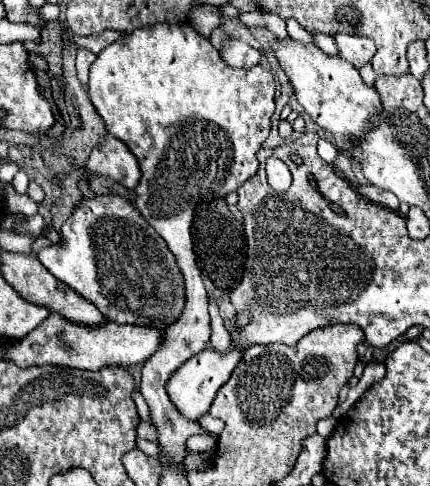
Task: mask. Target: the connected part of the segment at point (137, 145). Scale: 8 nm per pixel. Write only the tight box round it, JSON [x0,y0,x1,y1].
[87,24,275,464]

